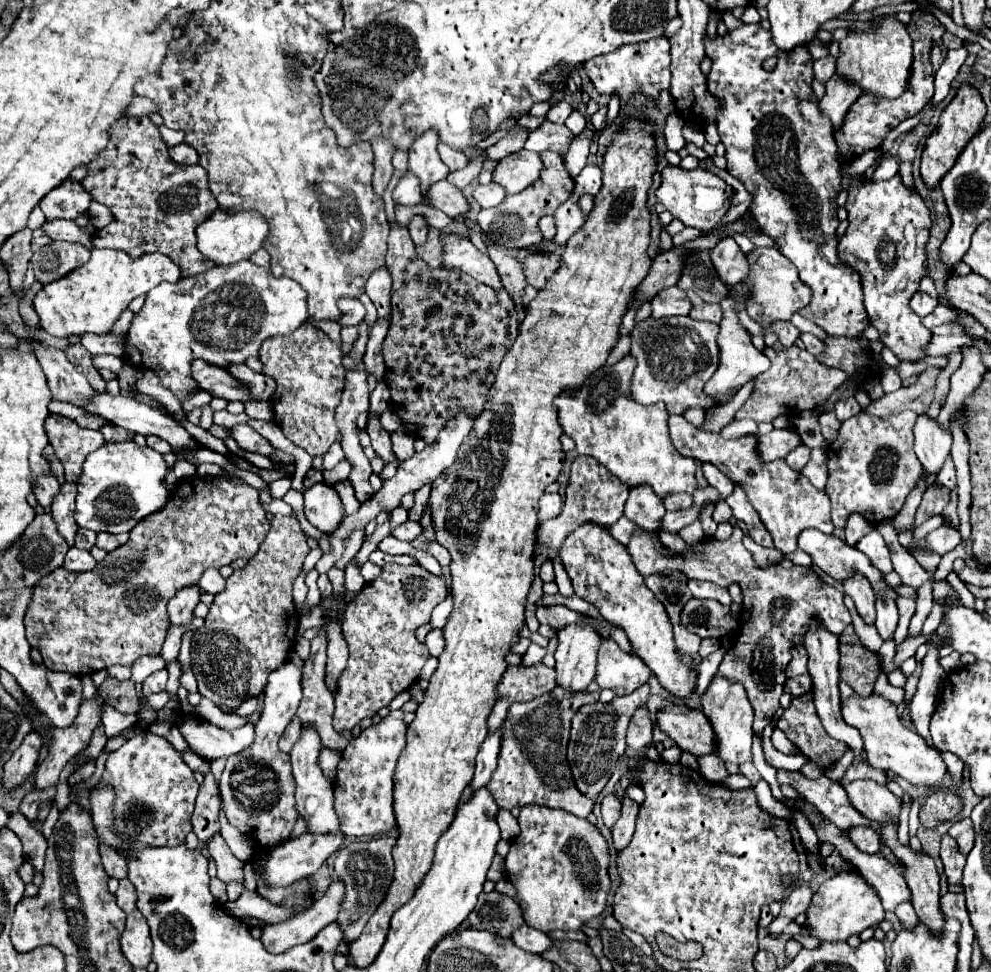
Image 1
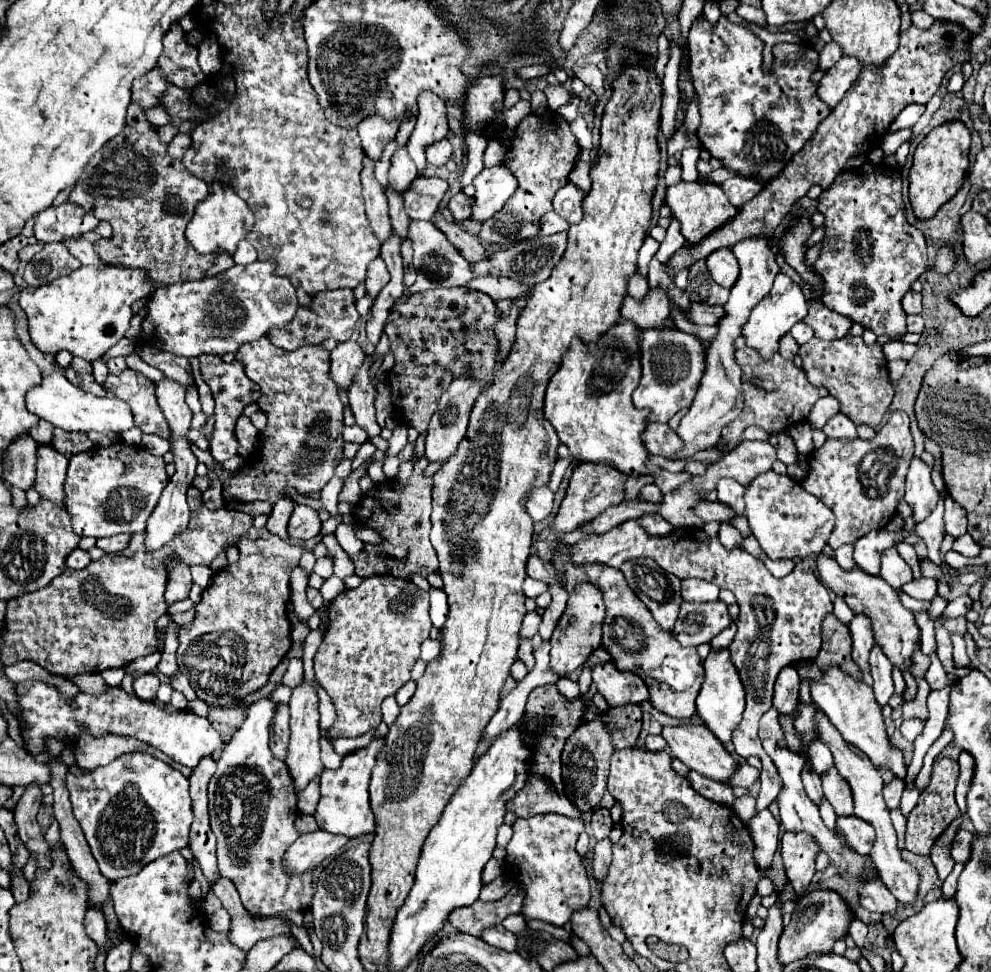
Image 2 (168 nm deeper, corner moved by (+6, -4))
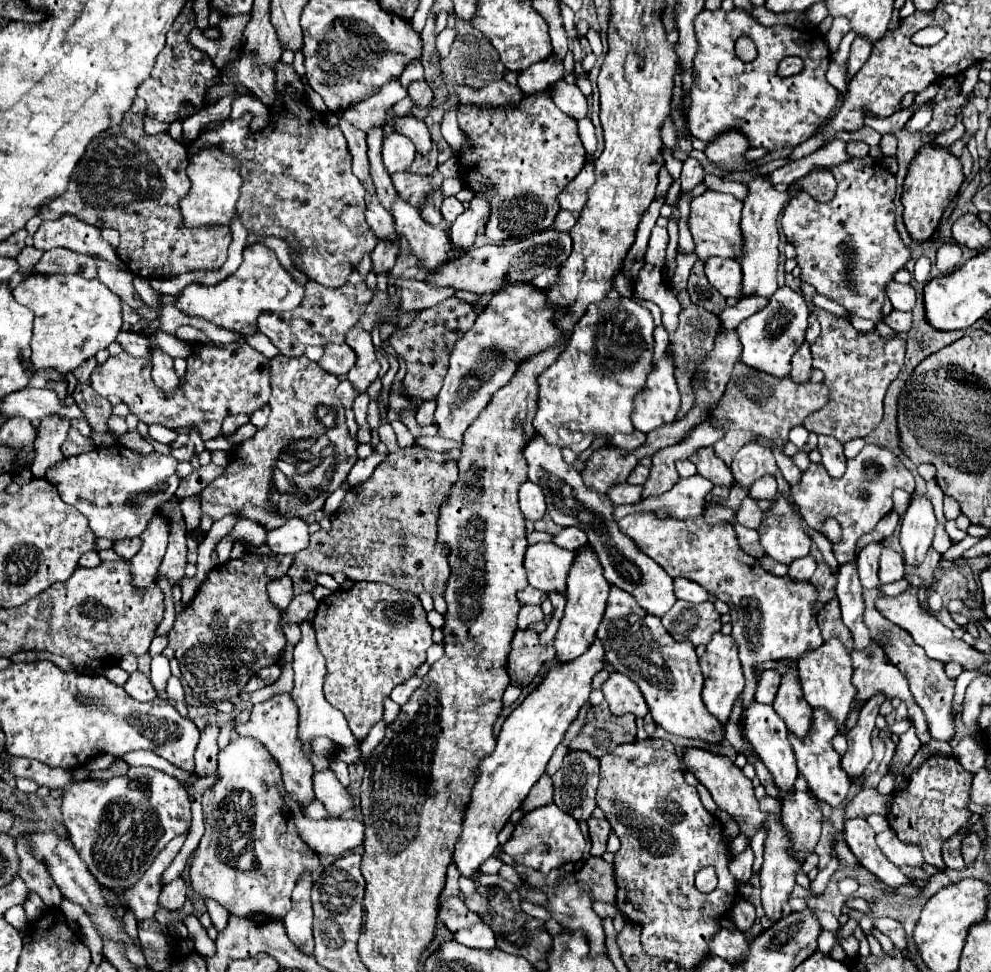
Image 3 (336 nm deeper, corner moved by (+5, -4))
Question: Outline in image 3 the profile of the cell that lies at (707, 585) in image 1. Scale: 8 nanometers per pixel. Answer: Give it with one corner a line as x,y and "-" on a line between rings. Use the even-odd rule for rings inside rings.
684,577
674,579
674,593
676,593
678,599
692,601
692,603
702,603
702,601
710,599
710,593
702,585
698,585
694,581
688,581

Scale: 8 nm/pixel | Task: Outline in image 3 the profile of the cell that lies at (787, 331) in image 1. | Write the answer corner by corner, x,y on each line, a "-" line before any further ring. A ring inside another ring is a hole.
804,341
796,353
792,355
792,379
794,381
808,381
810,379
810,371
812,371
812,357
810,357
810,345

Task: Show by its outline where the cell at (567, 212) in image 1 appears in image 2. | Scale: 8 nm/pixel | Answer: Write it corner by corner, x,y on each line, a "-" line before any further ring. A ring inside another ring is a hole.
567,183
565,187
561,187
561,191
557,191
553,199
553,209
573,225
583,217
583,207
581,207
583,199
585,193
573,183

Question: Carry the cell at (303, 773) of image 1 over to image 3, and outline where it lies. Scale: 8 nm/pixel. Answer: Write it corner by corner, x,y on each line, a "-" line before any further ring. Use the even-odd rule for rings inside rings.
304,621
302,623
302,639
300,643
294,647
294,689
292,689
292,699
298,705
298,737
302,743
302,751
310,757
314,771
324,771
328,769
328,759
316,759
314,751
312,751
312,739
318,735
326,735
330,739
334,739
340,745
354,745
358,743
344,719
344,715
332,707
322,691
322,683
324,683
324,675
326,675
326,663
322,659
322,653
318,651
316,645
316,635
314,635
314,627
312,621

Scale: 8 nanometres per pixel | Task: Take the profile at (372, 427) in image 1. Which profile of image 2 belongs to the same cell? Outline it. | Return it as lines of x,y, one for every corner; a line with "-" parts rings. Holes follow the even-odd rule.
365,355
363,365
353,377
353,383
349,387
349,405
357,425
361,425
369,433
369,437
373,437
373,435
379,435
381,429
375,421
375,407
373,407
375,385
371,381
369,369
371,369
371,355

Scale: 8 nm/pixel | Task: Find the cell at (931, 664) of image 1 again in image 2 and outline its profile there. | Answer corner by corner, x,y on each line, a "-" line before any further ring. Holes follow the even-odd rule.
961,595
953,601
949,601
949,605
943,613
943,619
953,619
953,617
959,617
959,615
965,615
969,609
971,609
971,599
967,595

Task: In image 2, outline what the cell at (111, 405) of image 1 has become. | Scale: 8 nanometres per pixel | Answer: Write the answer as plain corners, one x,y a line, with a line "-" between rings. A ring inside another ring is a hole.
12,302
8,306
16,318
17,337
23,343
31,359
39,367
43,377
43,381
37,387
33,387
33,391
29,391
29,395
25,395
25,403
27,403
27,407
33,415
53,423
59,429
81,431
81,433
89,433
89,431
121,433
121,431
127,431
135,425
129,407
121,399
117,399
117,397
95,397
95,395
75,387
65,377
63,369
60,369
61,367
56,364
55,355
44,354
33,345
28,332
26,315
18,303

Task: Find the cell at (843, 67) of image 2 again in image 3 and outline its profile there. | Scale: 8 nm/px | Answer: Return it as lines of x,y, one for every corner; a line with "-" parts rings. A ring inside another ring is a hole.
854,39
852,49
850,49
850,57
846,63
846,77
848,79
852,79
858,73
858,69
866,63
866,59
870,57
870,51
872,51
872,45
866,43
866,39

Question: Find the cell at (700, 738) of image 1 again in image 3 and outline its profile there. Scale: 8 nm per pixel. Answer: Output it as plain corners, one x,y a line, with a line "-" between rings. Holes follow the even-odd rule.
698,747
684,749
682,759
684,759
684,767
692,775
696,775
696,779
712,793
714,801
718,803
718,809
730,813
734,817
734,821
740,823
740,833
744,833
746,837
754,837
754,833
762,827
764,817
758,809
758,799
754,797
754,785
742,773
742,769
736,767
726,755
716,755
716,753
710,753
706,749
698,749

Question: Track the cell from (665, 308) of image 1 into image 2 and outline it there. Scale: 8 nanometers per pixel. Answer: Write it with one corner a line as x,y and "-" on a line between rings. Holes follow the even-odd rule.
693,303
685,317
697,325
717,325
725,317
725,309
719,305
699,305

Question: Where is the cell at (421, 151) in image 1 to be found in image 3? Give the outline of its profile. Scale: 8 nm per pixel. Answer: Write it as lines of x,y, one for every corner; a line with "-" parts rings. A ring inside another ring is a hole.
414,81
408,85
408,97
414,101
416,109
428,109
432,103
432,89
428,87
428,83
422,81

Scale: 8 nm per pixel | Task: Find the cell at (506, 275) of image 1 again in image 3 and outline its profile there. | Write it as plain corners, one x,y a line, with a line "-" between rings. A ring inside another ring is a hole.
438,191
438,195
434,195
434,199
430,199
430,203
426,203
426,207
422,207
422,219
432,223
432,225
440,225
444,223
444,217
440,213
440,203
442,203
442,193

